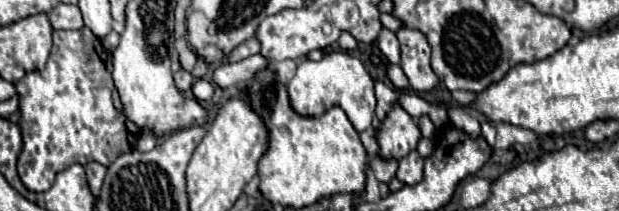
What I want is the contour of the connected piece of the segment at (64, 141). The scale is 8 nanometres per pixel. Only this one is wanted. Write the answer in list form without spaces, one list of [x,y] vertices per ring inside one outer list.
[[[88,27],[78,31],[54,31],[54,45],[46,67],[42,71],[28,71],[16,83],[22,113],[18,125],[24,137],[24,149],[18,157],[18,175],[22,183],[28,187],[28,191],[48,191],[48,187],[54,183],[54,175],[64,171],[72,163],[86,165],[88,161],[98,161],[108,167],[118,159],[118,155],[132,151],[132,145],[128,141],[126,117],[120,111],[116,111],[112,103],[114,81],[110,73],[110,53],[102,49],[106,57],[106,61],[102,61],[98,45],[100,41],[92,35],[92,31],[88,31]]]

